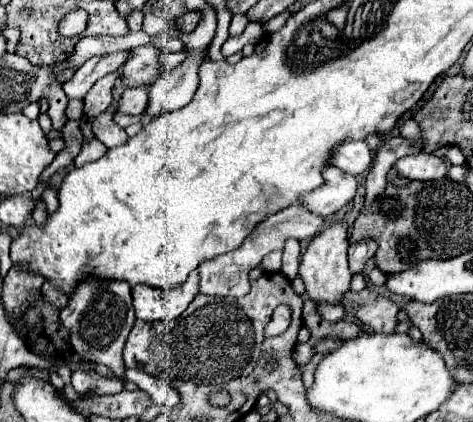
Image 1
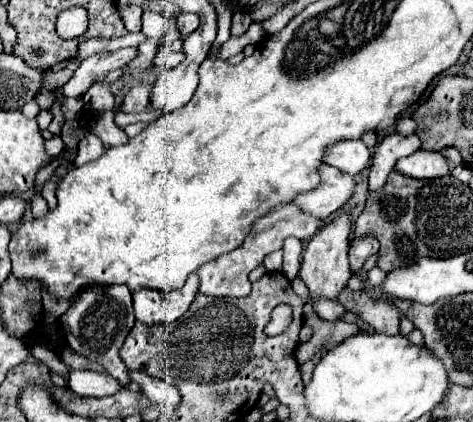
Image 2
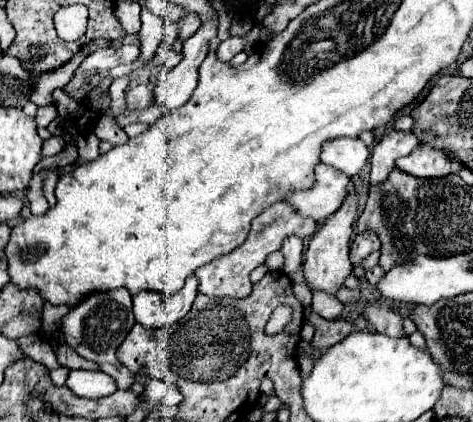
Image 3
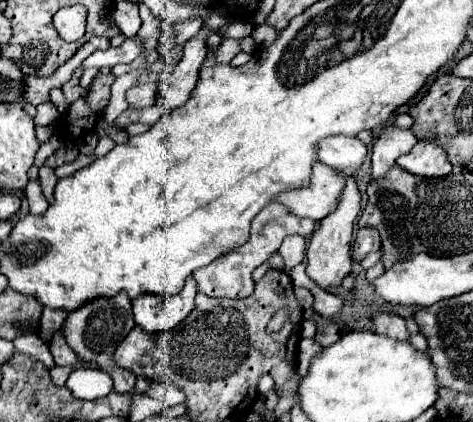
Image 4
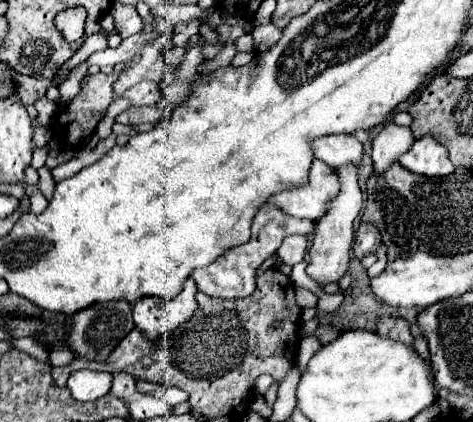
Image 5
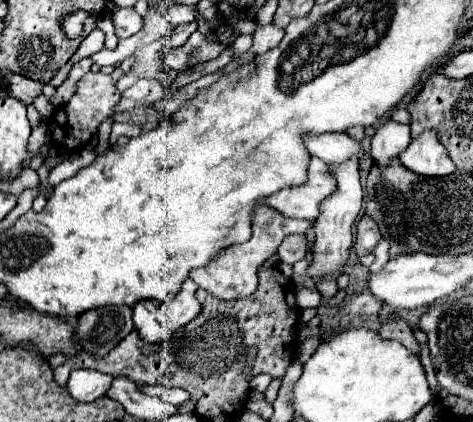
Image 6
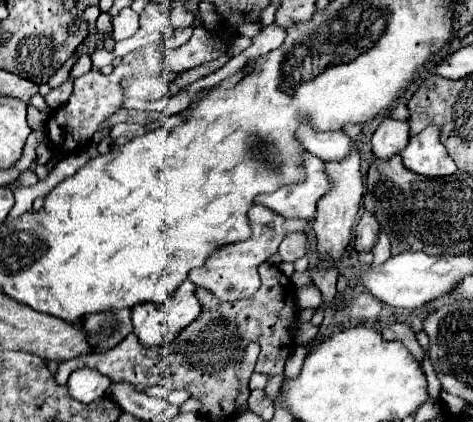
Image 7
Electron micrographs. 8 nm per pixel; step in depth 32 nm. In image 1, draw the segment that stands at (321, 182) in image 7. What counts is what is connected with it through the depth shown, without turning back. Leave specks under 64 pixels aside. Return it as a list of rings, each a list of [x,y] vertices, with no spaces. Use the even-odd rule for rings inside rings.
[[[336,166],[324,168],[324,184],[300,198],[300,204],[320,216],[332,216],[356,196],[356,178]]]

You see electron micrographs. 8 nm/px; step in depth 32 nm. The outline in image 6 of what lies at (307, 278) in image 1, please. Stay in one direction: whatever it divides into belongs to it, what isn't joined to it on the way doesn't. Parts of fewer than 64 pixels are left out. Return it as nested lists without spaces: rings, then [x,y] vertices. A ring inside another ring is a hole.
[[[348,160],[344,164],[330,166],[330,172],[338,180],[338,190],[332,196],[328,196],[328,200],[324,200],[322,212],[314,222],[316,242],[312,246],[312,264],[308,266],[308,276],[316,278],[316,280],[322,280],[328,276],[338,278],[344,272],[348,252],[350,252],[350,246],[354,240],[352,226],[362,208],[362,186],[360,186],[360,176],[358,176],[358,162]]]

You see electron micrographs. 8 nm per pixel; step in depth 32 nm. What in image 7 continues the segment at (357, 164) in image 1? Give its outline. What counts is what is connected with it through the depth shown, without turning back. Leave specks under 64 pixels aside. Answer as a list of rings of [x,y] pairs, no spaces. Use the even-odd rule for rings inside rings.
[[[302,124],[298,138],[308,152],[322,158],[324,162],[340,162],[354,150],[354,142],[340,130],[338,132],[316,132],[308,128],[306,124]]]

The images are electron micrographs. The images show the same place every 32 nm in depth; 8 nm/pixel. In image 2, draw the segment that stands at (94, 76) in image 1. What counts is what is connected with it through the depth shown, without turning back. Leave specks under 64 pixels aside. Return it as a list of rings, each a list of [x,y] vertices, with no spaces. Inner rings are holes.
[[[124,48],[124,50],[116,50],[116,52],[94,54],[78,66],[74,76],[62,86],[62,92],[66,96],[72,96],[72,98],[82,98],[86,94],[86,90],[98,78],[106,76],[114,68],[126,66],[134,56],[136,56],[136,48]]]

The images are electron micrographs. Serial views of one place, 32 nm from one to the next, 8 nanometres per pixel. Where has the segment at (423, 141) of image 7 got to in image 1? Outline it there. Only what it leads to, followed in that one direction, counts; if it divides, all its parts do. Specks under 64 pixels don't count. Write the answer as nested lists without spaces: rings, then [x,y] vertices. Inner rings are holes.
[[[426,152],[400,158],[394,164],[394,168],[400,178],[408,178],[408,180],[440,180],[448,172],[444,158]]]

